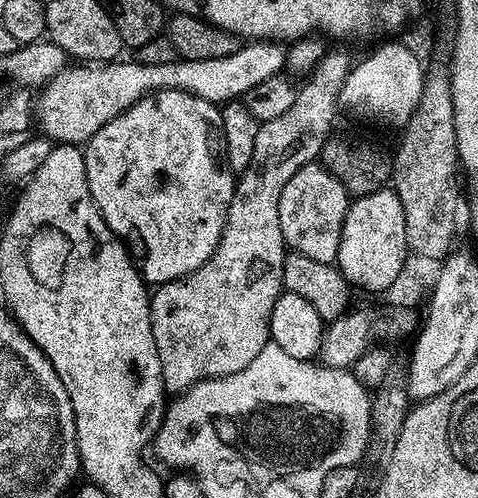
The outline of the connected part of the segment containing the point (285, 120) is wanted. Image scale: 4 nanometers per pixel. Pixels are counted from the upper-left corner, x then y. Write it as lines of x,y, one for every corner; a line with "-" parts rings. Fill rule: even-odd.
330,50
317,62
311,78
302,82
305,84
299,87
295,101
291,101
291,109
286,109
281,116
271,117
271,121
258,126
255,150
251,152
247,169
240,172
236,180
227,209
225,228
211,257
189,275
182,275
170,283
162,283
152,292
149,320
166,392
180,393
202,383
204,379
218,379
239,373
247,369
247,365
251,365
251,361
255,361
255,357
259,357
261,350
271,342
269,318
271,309
275,309
275,301
283,290
283,269
287,254
283,229
279,229
279,197
283,197
283,185
287,185
287,181
291,181
291,177
295,177
303,165
314,162
329,140
334,130
333,114
339,111
337,94
341,92
345,76
350,70
348,57
341,51

